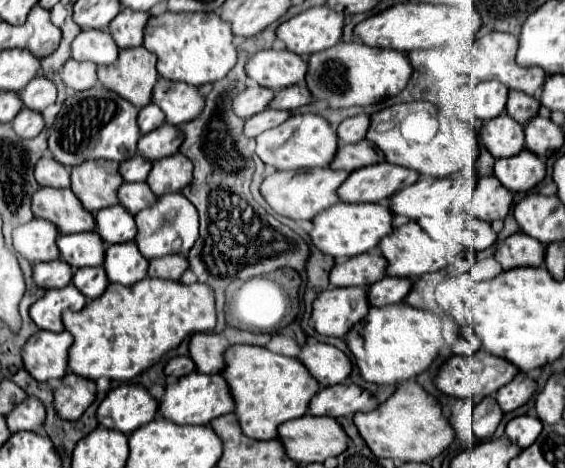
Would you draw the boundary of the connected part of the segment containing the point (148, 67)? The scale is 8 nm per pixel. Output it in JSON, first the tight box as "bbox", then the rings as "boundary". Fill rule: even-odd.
{"bbox":[98,47,156,109],"boundary":[[[146,47],[122,49],[114,65],[98,67],[98,81],[138,109],[150,103],[156,79],[156,55]]]}

